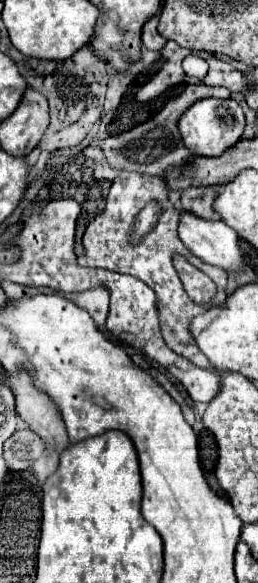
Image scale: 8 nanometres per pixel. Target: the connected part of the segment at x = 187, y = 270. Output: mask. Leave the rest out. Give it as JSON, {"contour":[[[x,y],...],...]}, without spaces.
{"contour":[[[174,255],[174,269],[176,269],[188,297],[194,303],[204,305],[204,303],[210,303],[216,297],[214,281],[208,275],[204,275],[202,271],[194,269],[182,255]]]}

